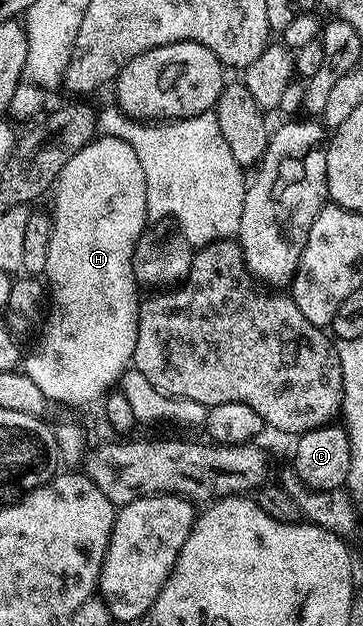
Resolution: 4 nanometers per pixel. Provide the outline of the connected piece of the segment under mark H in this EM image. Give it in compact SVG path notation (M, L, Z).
M113 136L95 137L87 146L74 150L71 153L68 164L60 172L58 181L52 187L54 194L54 211L48 214L48 233L46 235L46 272L45 281L48 283L48 306L50 302L50 315L45 315L44 325L41 327L42 335L34 346L30 355L25 355L24 372L44 392L44 396L51 403L64 402L68 406L82 406L85 402L101 399L121 379L134 360L134 348L136 346L136 328L138 327L138 304L140 294L137 294L134 273L132 272L132 256L138 243L138 237L148 225L146 216L146 181L144 180L144 168L140 168L140 160L136 152L132 152L132 144L124 144L124 140Z

